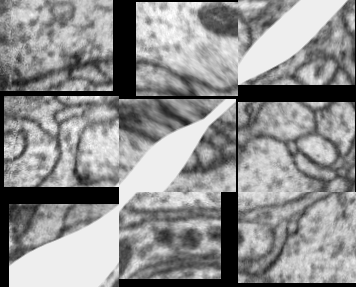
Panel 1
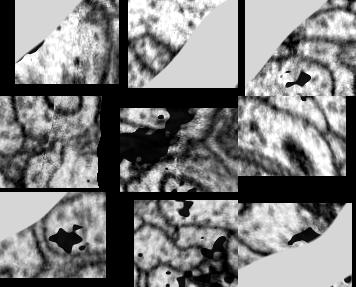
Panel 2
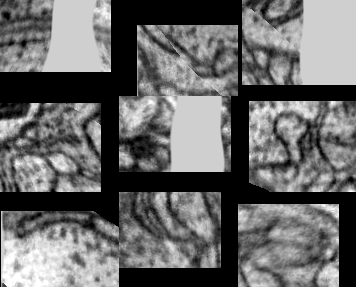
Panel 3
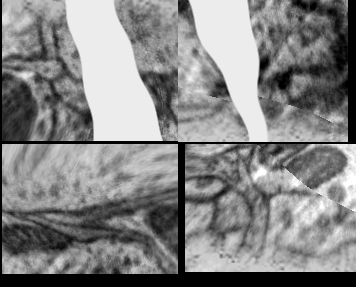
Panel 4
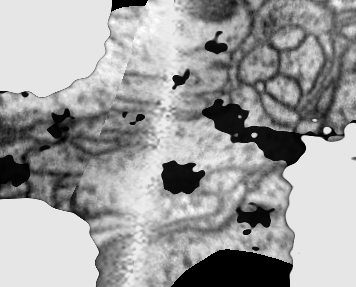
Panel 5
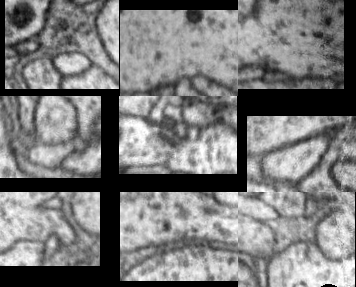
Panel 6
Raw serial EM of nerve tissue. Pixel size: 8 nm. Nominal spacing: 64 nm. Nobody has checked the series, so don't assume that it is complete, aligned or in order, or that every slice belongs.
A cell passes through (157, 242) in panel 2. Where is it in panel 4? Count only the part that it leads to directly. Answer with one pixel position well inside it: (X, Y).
(229, 213)

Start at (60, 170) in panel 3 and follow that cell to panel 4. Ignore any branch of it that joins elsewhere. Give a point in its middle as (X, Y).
(198, 187)

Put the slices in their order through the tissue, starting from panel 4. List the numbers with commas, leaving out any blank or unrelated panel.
4, 5, 1, 2, 6, 3

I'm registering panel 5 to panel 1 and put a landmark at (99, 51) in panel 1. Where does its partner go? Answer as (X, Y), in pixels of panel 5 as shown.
(84, 118)

